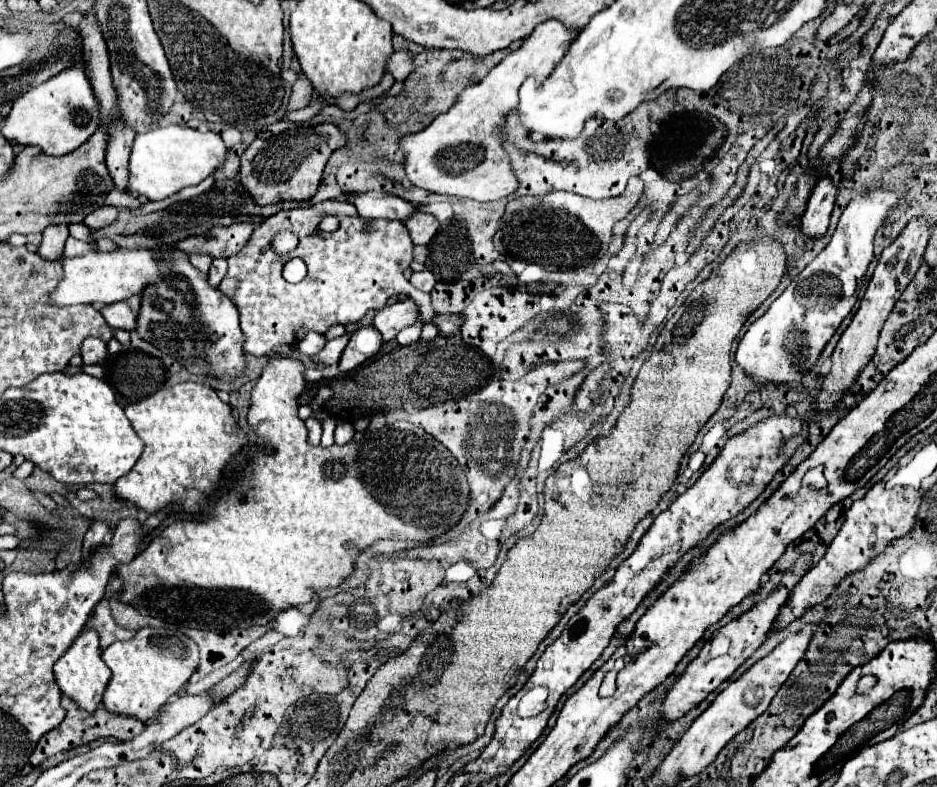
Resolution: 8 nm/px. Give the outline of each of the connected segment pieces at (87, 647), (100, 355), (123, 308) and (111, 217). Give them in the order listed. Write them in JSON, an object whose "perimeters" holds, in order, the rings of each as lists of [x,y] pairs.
{"perimeters":[[[[83,628],[79,636],[73,640],[71,648],[55,662],[55,678],[61,692],[79,702],[79,706],[83,706],[87,712],[93,712],[101,706],[101,696],[111,678],[111,670],[101,660],[99,634],[93,628]]],[[[85,338],[81,344],[83,364],[101,364],[107,356],[107,344],[99,338]]],[[[131,296],[127,300],[123,300],[123,302],[107,304],[107,306],[99,308],[99,312],[103,314],[103,318],[107,320],[107,324],[111,328],[133,330],[135,328],[135,318],[137,318],[139,304],[141,304],[141,296]]],[[[103,206],[103,208],[95,210],[95,212],[91,212],[91,214],[85,218],[85,224],[87,224],[91,230],[101,230],[101,228],[109,226],[111,222],[115,222],[117,214],[119,214],[119,208],[115,208],[115,206]]]]}

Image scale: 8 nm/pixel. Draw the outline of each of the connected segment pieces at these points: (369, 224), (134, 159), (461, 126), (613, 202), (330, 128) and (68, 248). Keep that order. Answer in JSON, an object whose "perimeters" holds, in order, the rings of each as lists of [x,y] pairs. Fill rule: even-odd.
{"perimeters":[[[[325,200],[309,208],[283,210],[257,226],[245,248],[227,260],[229,270],[219,284],[219,290],[241,314],[245,354],[269,356],[275,352],[275,346],[297,344],[311,330],[325,334],[331,326],[359,322],[369,310],[381,310],[385,300],[395,294],[411,296],[419,306],[425,324],[435,316],[429,294],[423,294],[433,290],[435,276],[429,270],[413,272],[411,280],[405,280],[403,276],[413,260],[413,242],[405,224],[381,218],[363,220],[351,202]],[[325,216],[335,216],[341,226],[335,232],[319,230]],[[279,230],[291,230],[299,236],[299,246],[293,250],[293,256],[299,256],[309,268],[307,278],[299,284],[289,284],[281,276],[281,268],[289,260],[289,254],[275,256],[271,250],[271,238]]],[[[165,126],[145,132],[137,127],[135,144],[131,148],[129,158],[129,184],[127,190],[131,194],[147,196],[149,200],[165,200],[171,194],[195,186],[205,180],[213,170],[221,168],[227,156],[227,148],[219,134],[191,130],[187,126]]],[[[559,20],[541,22],[533,34],[523,40],[521,48],[509,52],[479,84],[465,88],[449,112],[437,116],[425,130],[403,138],[401,148],[405,152],[407,178],[429,192],[479,202],[509,196],[517,188],[517,178],[511,172],[509,156],[499,140],[503,116],[517,108],[517,90],[521,82],[531,74],[545,78],[561,62],[577,36],[577,30],[567,28]]],[[[631,178],[621,196],[607,200],[591,200],[573,192],[515,198],[507,202],[501,228],[495,234],[495,248],[507,260],[537,264],[545,270],[575,270],[587,266],[607,252],[613,224],[631,212],[641,192],[643,180]]],[[[323,122],[313,128],[303,126],[287,130],[269,140],[255,140],[241,156],[241,184],[257,204],[309,200],[321,184],[321,174],[329,156],[343,144],[345,134],[331,122]]],[[[69,236],[69,238],[67,238],[67,244],[65,244],[63,256],[83,256],[83,254],[87,254],[89,250],[91,250],[91,246],[89,246],[87,242]]]]}

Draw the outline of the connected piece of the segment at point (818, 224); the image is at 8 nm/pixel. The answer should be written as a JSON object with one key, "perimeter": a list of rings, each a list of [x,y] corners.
{"perimeter":[[[821,178],[815,190],[811,192],[807,208],[801,216],[801,226],[807,236],[813,238],[813,236],[825,234],[833,206],[835,206],[835,198],[837,198],[837,186],[833,178]]]}

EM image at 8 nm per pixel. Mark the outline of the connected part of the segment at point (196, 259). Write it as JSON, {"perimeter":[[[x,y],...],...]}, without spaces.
{"perimeter":[[[191,254],[189,260],[195,268],[208,275],[212,262],[212,258],[209,255]]]}

